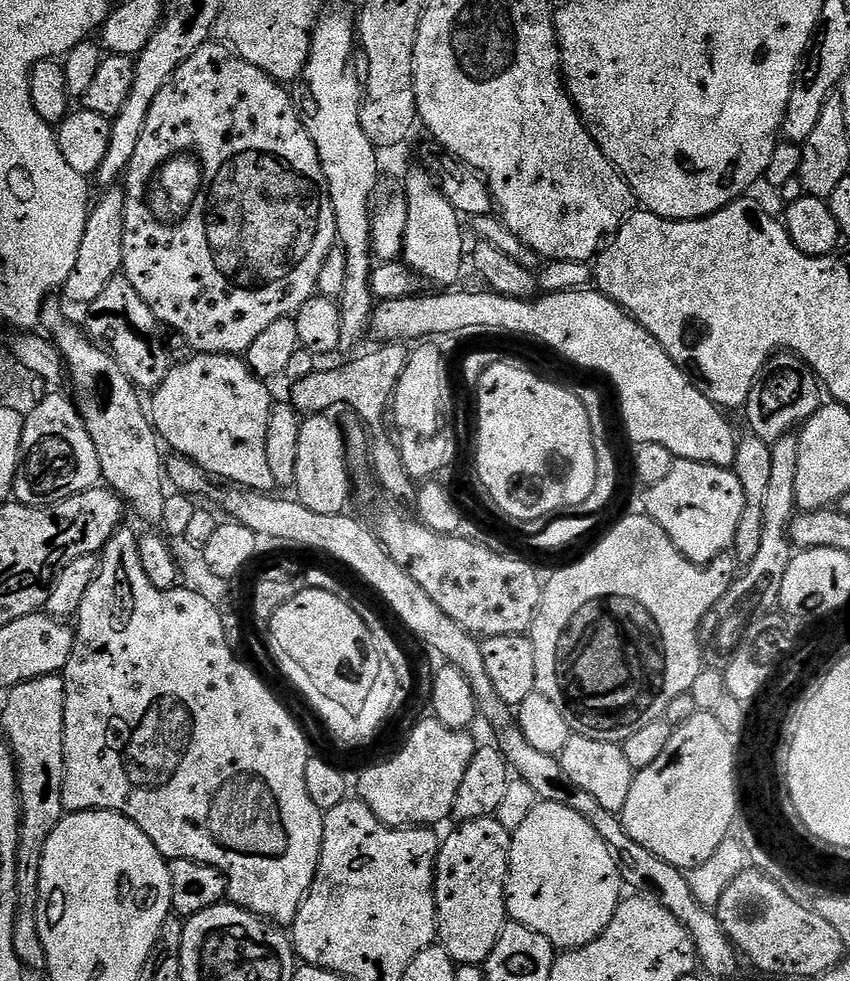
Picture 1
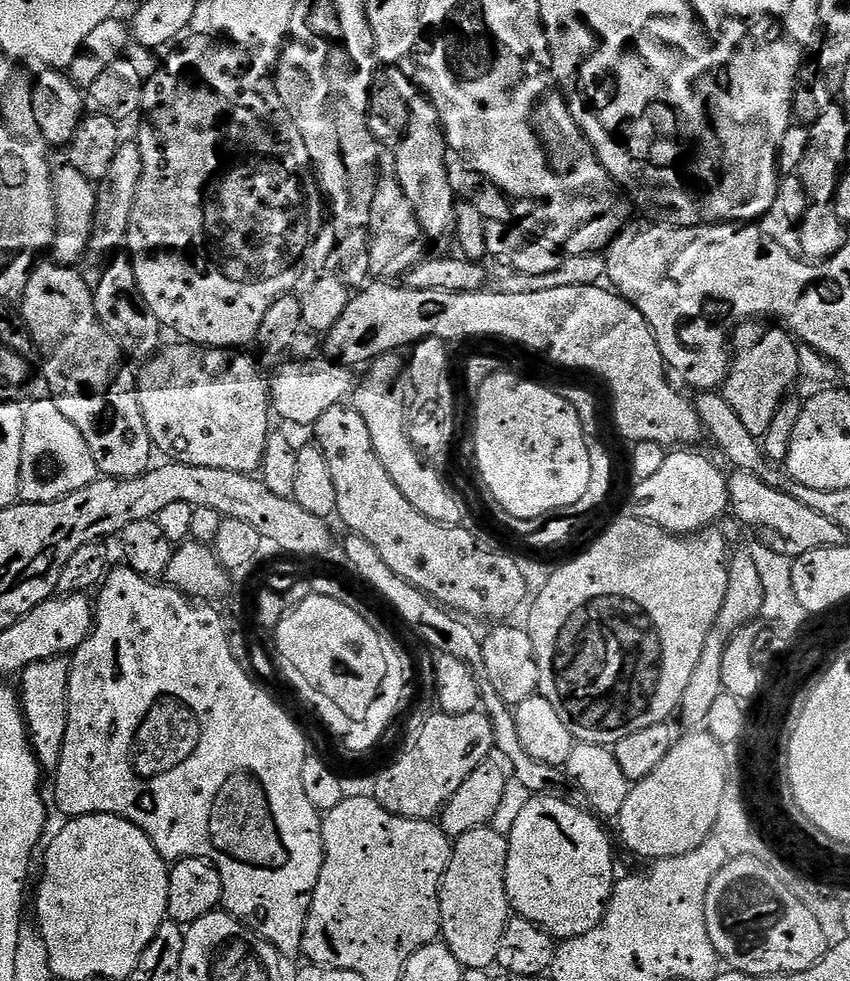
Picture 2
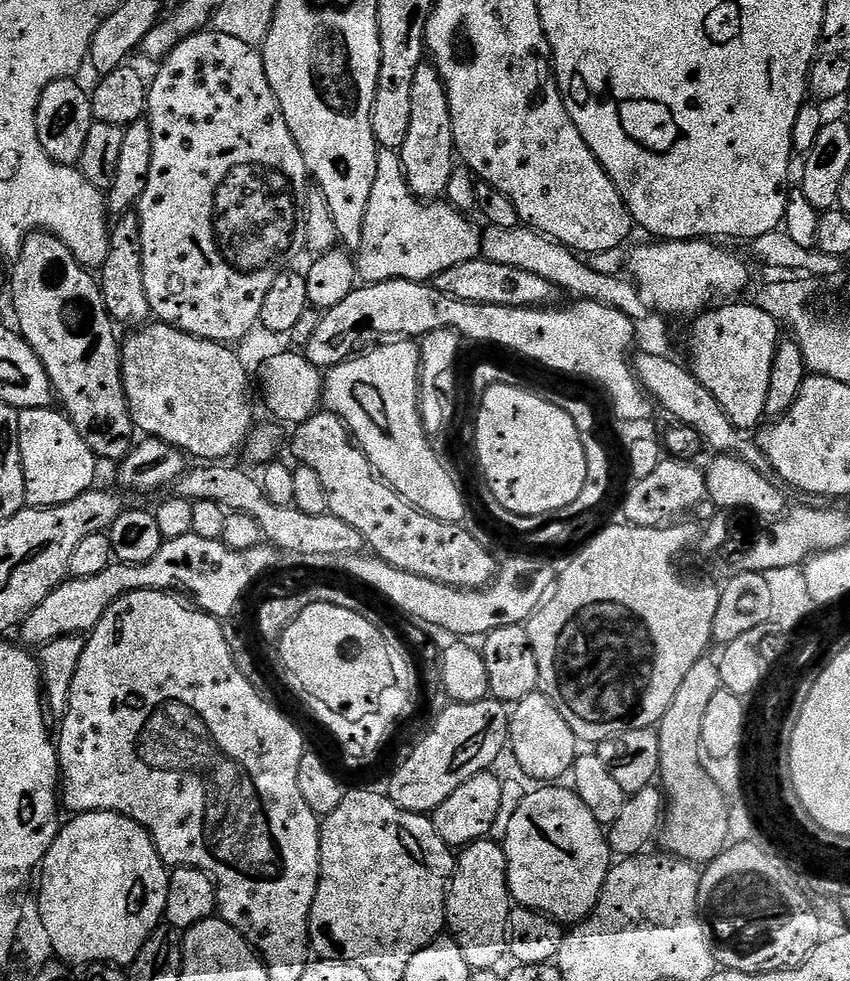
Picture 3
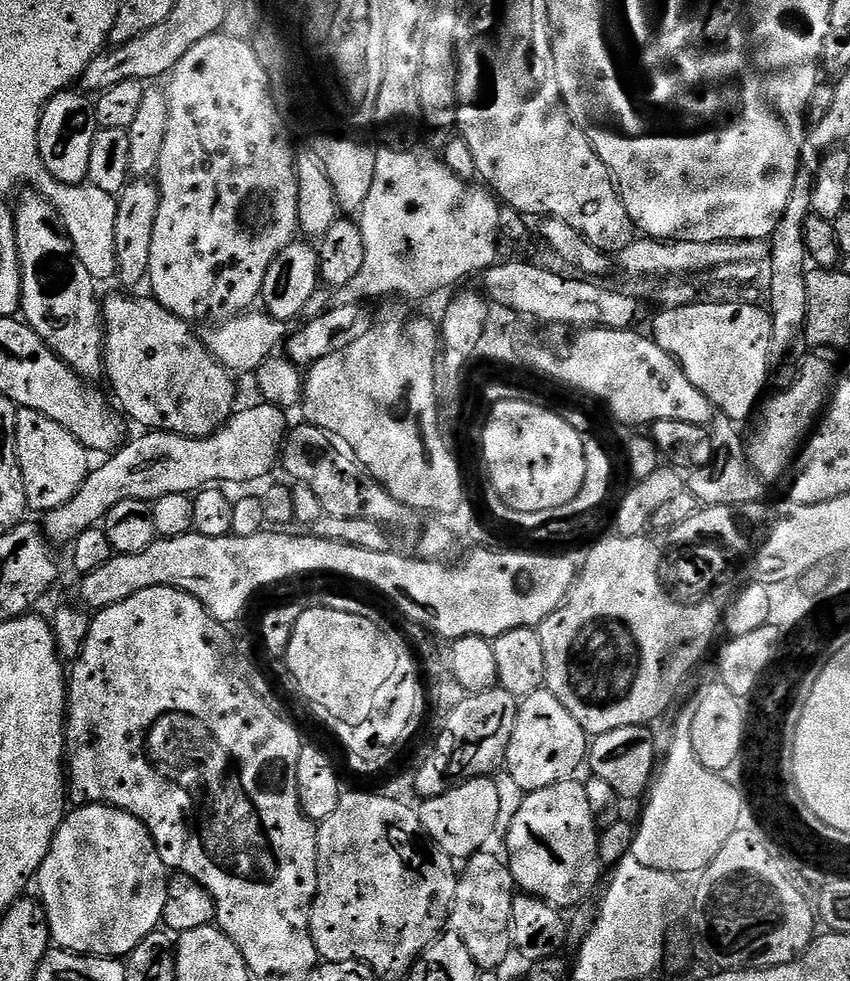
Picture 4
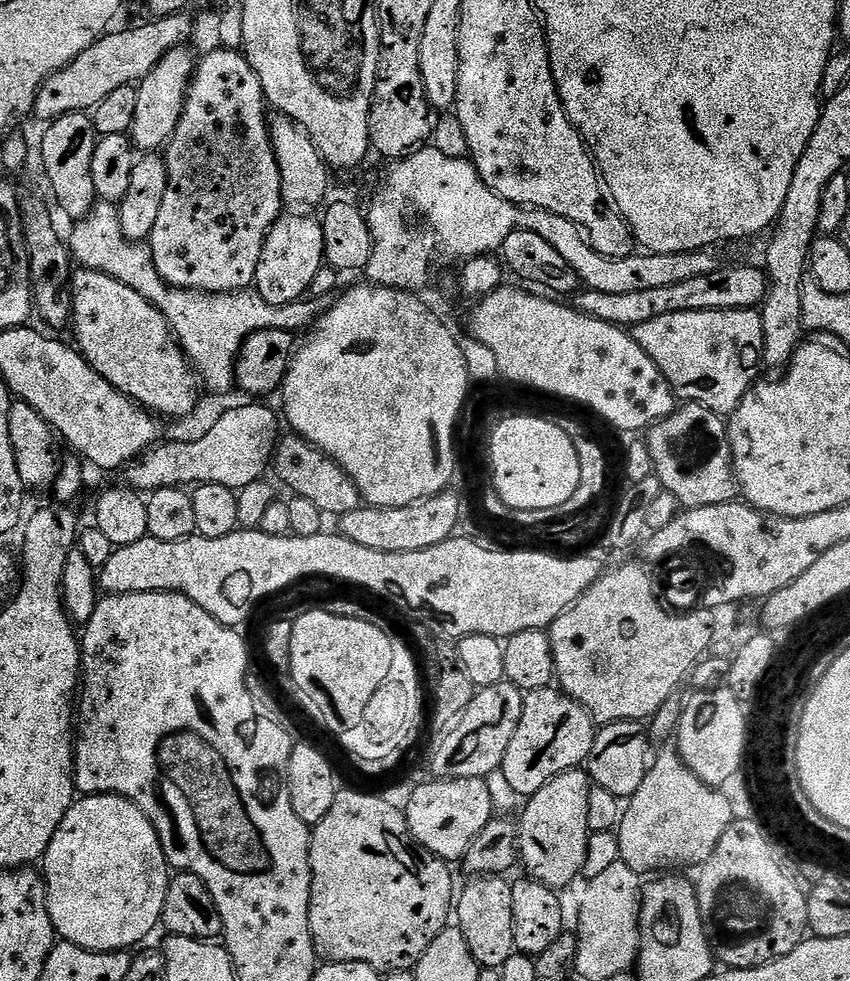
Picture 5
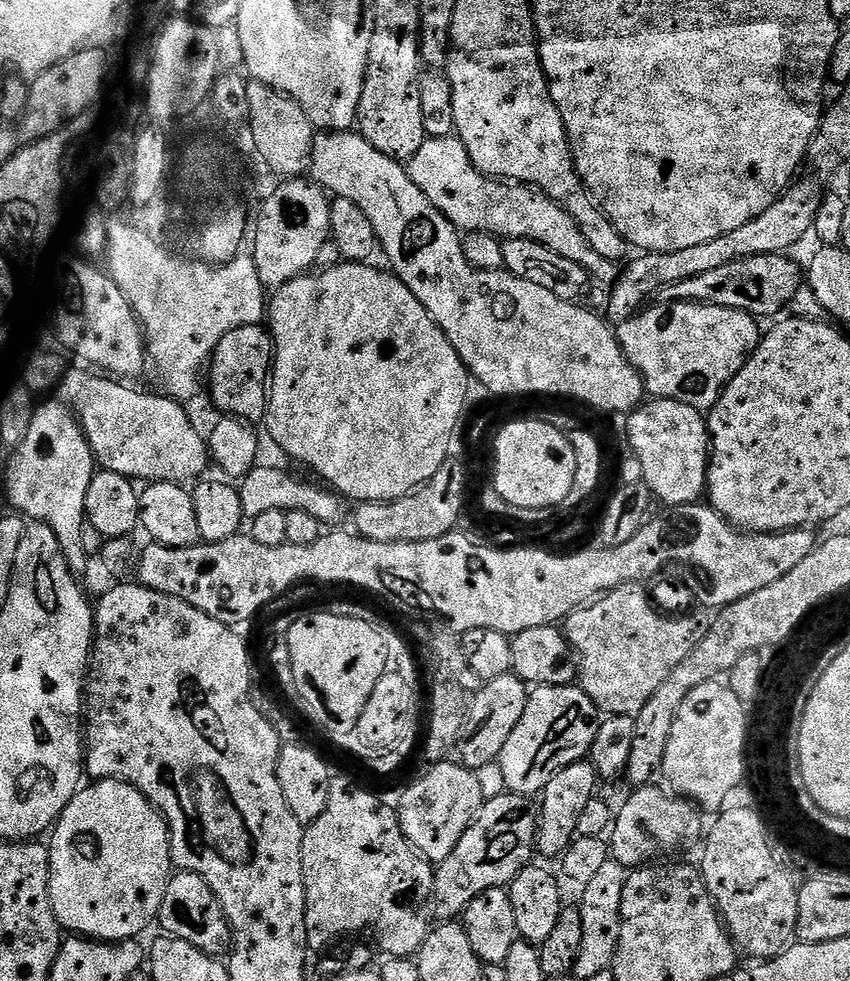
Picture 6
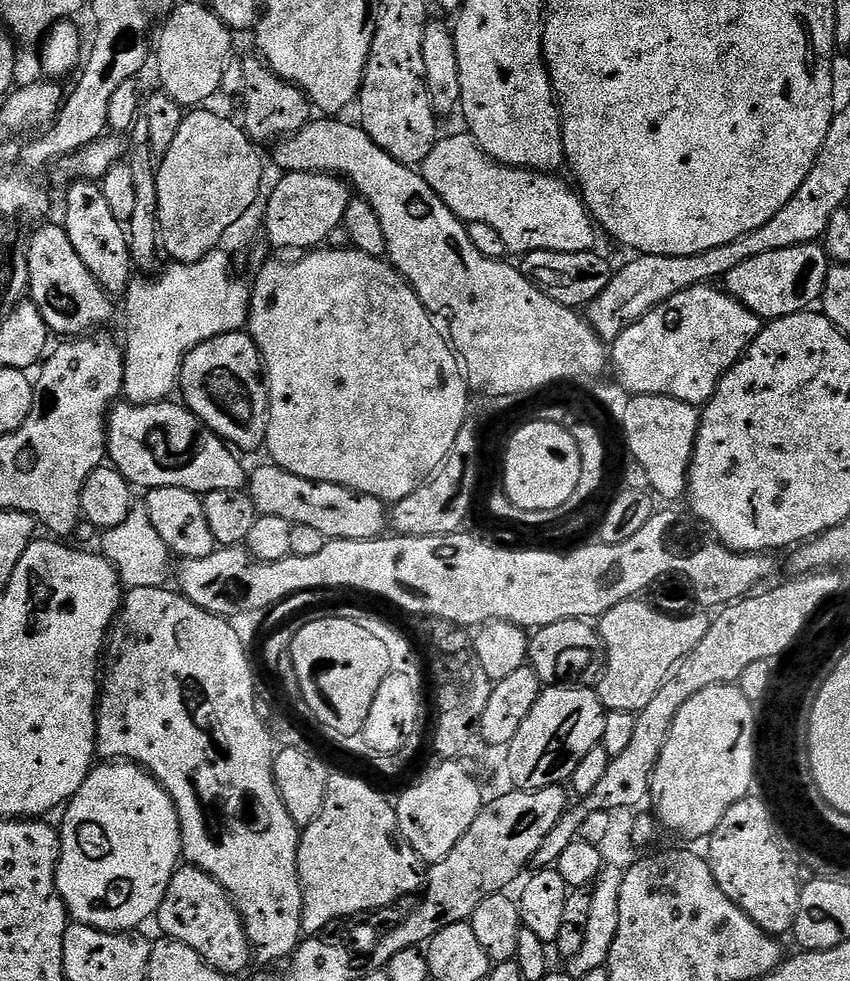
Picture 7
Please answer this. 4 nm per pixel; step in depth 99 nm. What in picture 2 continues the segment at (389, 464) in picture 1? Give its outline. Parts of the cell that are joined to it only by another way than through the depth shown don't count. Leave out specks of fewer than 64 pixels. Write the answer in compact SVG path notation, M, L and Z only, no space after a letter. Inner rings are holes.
M327 358L292 360L270 376L270 408L292 424L315 426L318 418L334 406L344 404L354 391L353 369Z

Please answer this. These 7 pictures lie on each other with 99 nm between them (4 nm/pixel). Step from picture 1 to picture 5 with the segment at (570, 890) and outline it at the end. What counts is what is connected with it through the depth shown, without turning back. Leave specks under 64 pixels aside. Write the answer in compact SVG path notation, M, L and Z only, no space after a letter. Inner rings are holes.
M573 770L558 774L542 790L538 790L530 797L527 797L528 804L519 813L518 819L518 860L529 877L534 880L541 880L543 884L549 884L551 888L563 889L563 884L568 884L577 875L584 871L586 862L586 850L588 849L588 823L586 822L586 806L588 805L588 789L590 781L587 771Z

